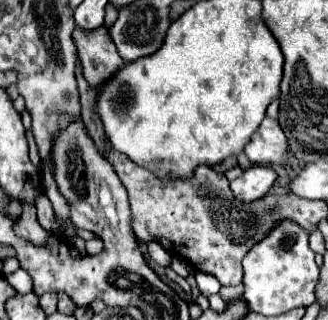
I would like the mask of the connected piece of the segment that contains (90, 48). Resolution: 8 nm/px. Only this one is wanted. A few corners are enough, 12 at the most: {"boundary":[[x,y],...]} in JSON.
{"boundary":[[106,25],[74,29],[82,75],[106,81],[122,59]]}

